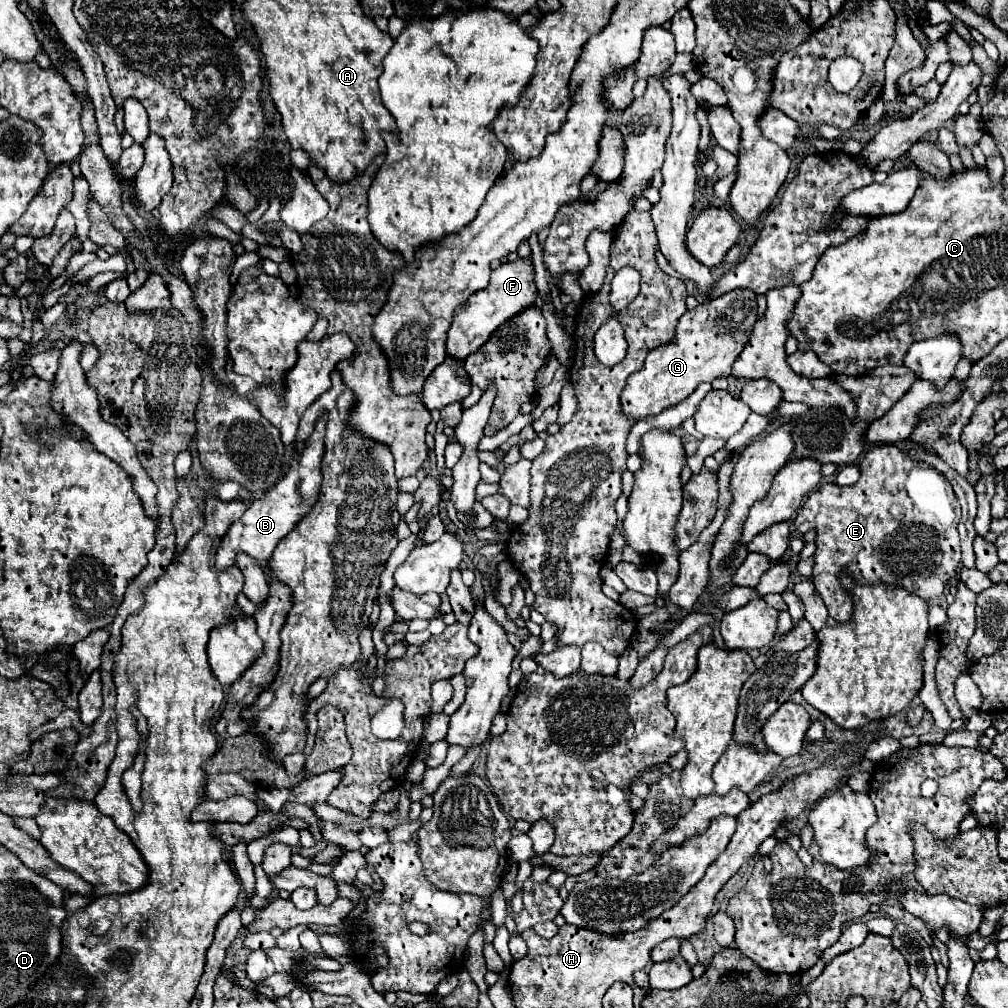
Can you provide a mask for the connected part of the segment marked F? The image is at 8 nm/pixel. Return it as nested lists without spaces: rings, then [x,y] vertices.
[[[516,259],[500,265],[490,275],[490,285],[478,293],[474,293],[466,305],[454,311],[454,321],[448,331],[448,355],[466,359],[470,353],[476,353],[492,333],[512,317],[520,315],[524,309],[532,307],[536,301],[538,289],[534,283],[534,265],[532,259]]]

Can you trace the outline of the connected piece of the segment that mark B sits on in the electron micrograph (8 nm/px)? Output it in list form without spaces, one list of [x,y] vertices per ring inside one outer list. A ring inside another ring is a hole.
[[[322,415],[316,421],[314,433],[308,437],[306,441],[306,449],[298,455],[294,453],[292,457],[292,465],[286,471],[284,479],[266,495],[262,495],[260,499],[256,499],[246,513],[242,515],[240,521],[236,521],[226,539],[222,539],[222,545],[218,547],[216,553],[216,567],[220,569],[228,569],[232,565],[236,565],[236,555],[238,551],[246,553],[248,557],[252,557],[260,567],[264,567],[272,555],[272,551],[276,549],[276,545],[298,525],[298,521],[302,517],[308,515],[308,511],[312,509],[316,497],[318,497],[318,489],[320,489],[320,481],[322,481],[322,473],[320,473],[320,461],[322,461],[322,453],[324,453],[324,425],[326,425],[326,415]]]

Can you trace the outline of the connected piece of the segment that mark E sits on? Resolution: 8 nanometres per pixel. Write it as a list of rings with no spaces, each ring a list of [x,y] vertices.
[[[890,443],[872,447],[862,457],[858,467],[858,483],[850,487],[840,487],[836,483],[822,485],[814,493],[810,493],[794,519],[796,531],[800,533],[810,531],[812,527],[816,529],[816,563],[812,581],[818,587],[818,593],[824,599],[830,617],[834,617],[838,623],[844,623],[852,617],[852,599],[846,589],[842,591],[842,587],[838,585],[838,571],[850,573],[850,577],[854,577],[860,585],[872,581],[902,585],[904,589],[910,589],[910,593],[928,601],[944,593],[946,583],[956,577],[956,567],[960,563],[960,539],[956,529],[960,521],[960,503],[950,487],[950,481],[940,471],[936,471],[928,463],[914,461],[906,451]]]

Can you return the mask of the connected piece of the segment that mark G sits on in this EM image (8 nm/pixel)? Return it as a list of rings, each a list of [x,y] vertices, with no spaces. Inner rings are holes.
[[[748,289],[730,291],[686,311],[678,319],[674,339],[652,349],[644,361],[644,367],[628,377],[628,383],[620,395],[624,415],[634,421],[658,415],[686,399],[700,383],[728,377],[730,365],[750,341],[756,319],[756,295]]]

